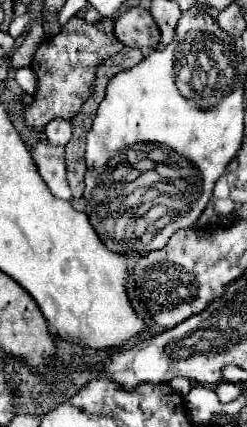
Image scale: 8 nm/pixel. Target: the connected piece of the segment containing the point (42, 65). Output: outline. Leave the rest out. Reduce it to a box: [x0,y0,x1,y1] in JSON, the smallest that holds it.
[25,17,125,131]

